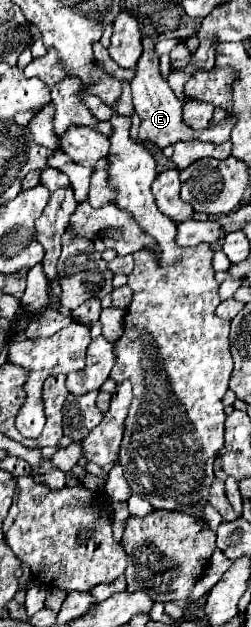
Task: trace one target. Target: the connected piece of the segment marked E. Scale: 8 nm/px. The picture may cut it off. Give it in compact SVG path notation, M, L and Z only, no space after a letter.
M144 38L144 52L136 64L136 76L130 82L132 86L132 98L134 98L134 110L140 116L140 134L138 140L142 142L152 142L158 148L166 148L170 142L178 142L178 140L206 140L206 142L216 142L222 144L230 138L232 126L234 126L234 118L228 116L224 122L210 126L206 130L192 130L190 126L186 126L182 122L182 106L184 102L180 102L174 92L170 90L168 82L162 80L160 70L158 70L158 56L154 54L154 42L150 38Z

